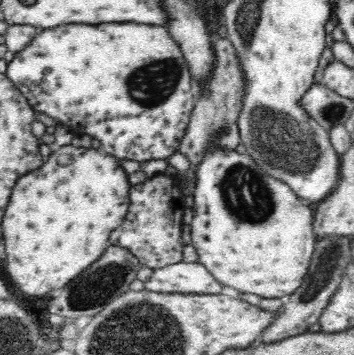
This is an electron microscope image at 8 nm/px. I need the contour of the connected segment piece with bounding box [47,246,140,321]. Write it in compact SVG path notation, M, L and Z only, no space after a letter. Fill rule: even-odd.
M109 246L100 259L96 260L88 270L84 270L78 278L70 280L62 288L49 292L48 314L64 316L68 321L80 316L96 316L106 303L129 291L130 283L136 280L138 270L140 270L140 263L127 248Z

